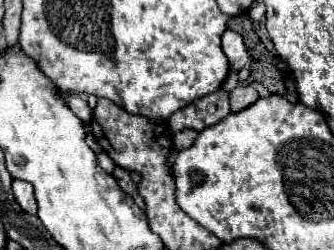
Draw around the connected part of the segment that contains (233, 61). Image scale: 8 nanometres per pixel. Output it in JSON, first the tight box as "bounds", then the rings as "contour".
{"bounds":[221,30,249,72],"contour":[[[225,30],[221,38],[223,38],[223,52],[229,58],[231,70],[235,70],[235,72],[241,70],[249,62],[249,52],[243,44],[243,38],[233,30]]]}

